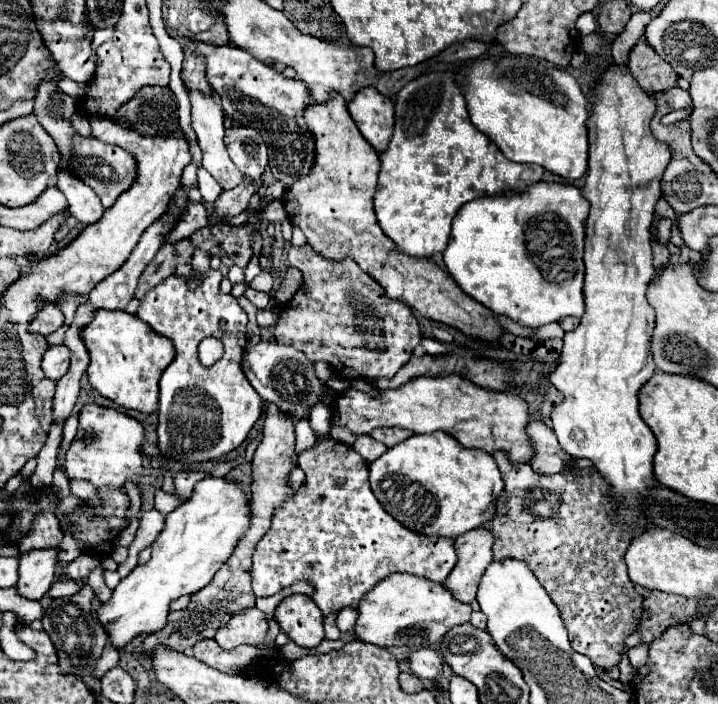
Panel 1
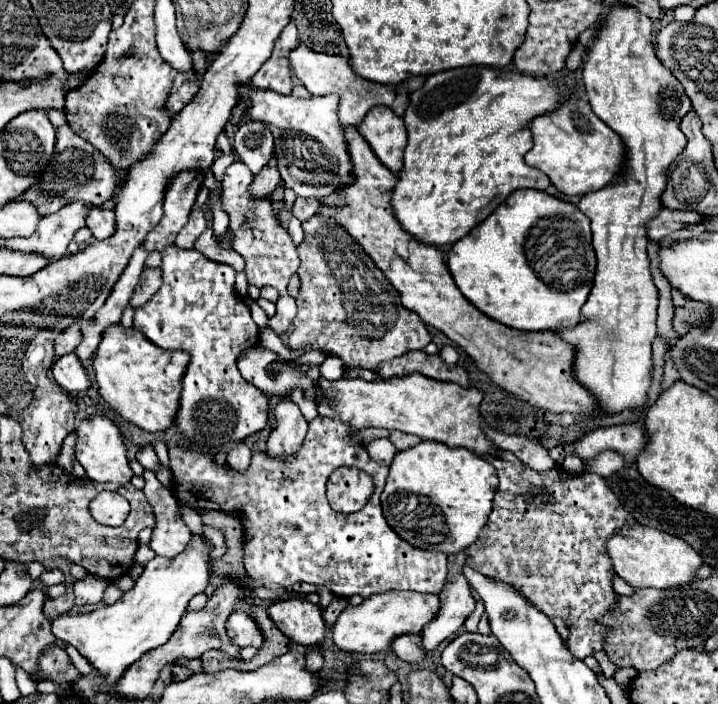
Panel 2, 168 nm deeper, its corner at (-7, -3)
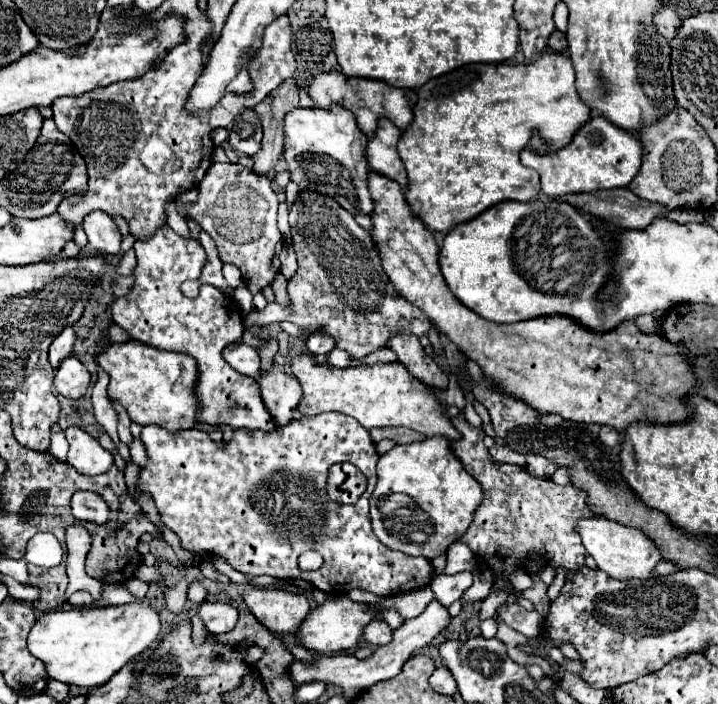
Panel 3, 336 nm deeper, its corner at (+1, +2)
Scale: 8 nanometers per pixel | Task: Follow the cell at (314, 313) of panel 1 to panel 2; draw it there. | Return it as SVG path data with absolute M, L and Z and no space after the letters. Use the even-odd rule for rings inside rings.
M312 216L310 220L302 222L302 228L306 232L304 242L298 246L298 254L300 254L298 276L302 280L302 288L296 298L298 304L298 314L294 318L296 328L288 334L290 350L298 350L298 348L304 348L306 352L320 350L326 352L328 356L342 358L346 368L376 370L386 360L402 356L410 350L424 350L430 344L432 338L420 316L416 312L406 310L400 304L400 294L394 290L394 286L368 258L368 254L360 250L360 246L342 228L318 216Z

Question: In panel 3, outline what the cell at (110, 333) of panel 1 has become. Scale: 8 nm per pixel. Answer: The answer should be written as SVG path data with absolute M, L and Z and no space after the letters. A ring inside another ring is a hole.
M138 341L114 343L108 347L96 363L110 375L108 395L120 401L130 419L138 425L160 425L168 431L192 429L200 423L198 419L198 401L194 387L198 381L198 363L190 355L160 351Z

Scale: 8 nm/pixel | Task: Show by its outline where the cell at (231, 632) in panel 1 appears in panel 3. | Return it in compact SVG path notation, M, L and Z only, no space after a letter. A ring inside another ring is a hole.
M206 601L198 607L198 617L202 619L208 633L220 635L234 629L238 621L238 609L222 601Z

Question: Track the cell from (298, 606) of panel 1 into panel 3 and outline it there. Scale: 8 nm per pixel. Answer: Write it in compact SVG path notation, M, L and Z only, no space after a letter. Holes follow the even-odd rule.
M244 589L242 601L250 613L272 633L296 633L298 625L306 619L310 603L304 595L268 589Z

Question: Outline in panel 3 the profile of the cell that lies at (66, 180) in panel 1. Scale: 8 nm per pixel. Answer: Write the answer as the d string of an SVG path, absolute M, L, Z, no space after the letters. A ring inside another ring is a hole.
M94 211L94 213L86 215L86 219L82 221L82 227L84 227L84 231L88 235L88 243L92 245L94 251L104 253L104 255L120 253L122 235L110 215L106 215L102 211Z

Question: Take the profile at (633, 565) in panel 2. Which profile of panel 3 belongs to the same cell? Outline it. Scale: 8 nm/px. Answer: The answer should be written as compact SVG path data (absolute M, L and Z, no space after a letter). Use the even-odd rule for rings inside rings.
M588 517L588 519L580 519L574 525L576 533L582 537L582 545L586 547L586 551L594 557L598 569L602 569L604 573L608 573L614 579L648 579L652 577L652 569L662 561L660 551L656 549L656 545L640 531L640 529L632 529L632 527L622 527L606 517Z

